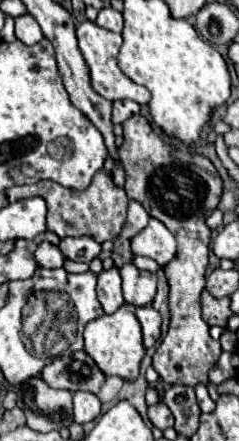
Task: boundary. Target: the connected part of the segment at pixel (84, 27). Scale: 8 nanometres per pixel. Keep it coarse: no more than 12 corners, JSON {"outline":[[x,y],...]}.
{"outline":[[77,26],[91,86],[103,98],[149,102],[149,90],[117,66],[121,34]]}

